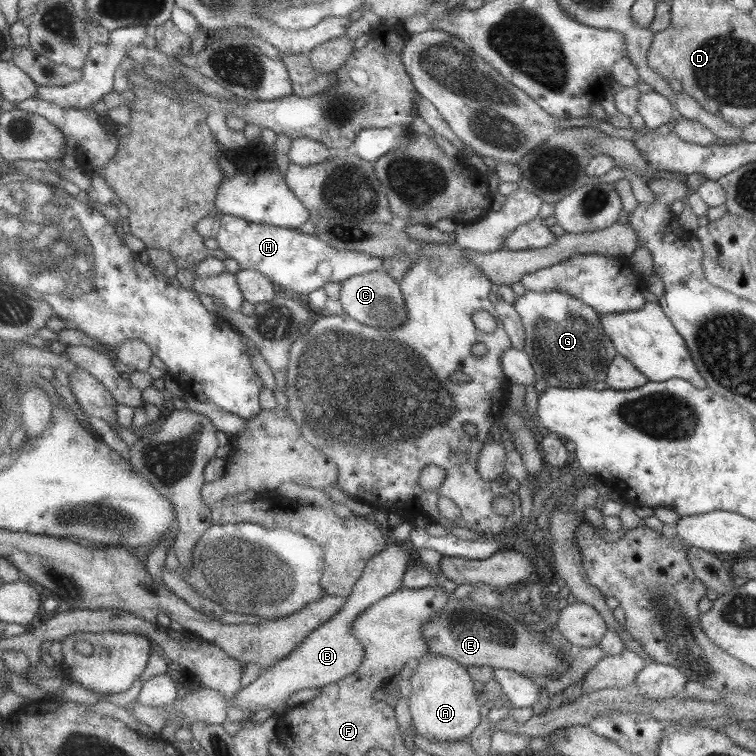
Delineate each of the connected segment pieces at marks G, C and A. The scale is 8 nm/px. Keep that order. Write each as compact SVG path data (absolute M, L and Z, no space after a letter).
M557 290L548 292L526 291L516 298L514 308L521 318L525 330L524 351L529 356L529 362L534 374L545 382L546 388L595 388L605 380L607 366L616 355L611 339L605 334L599 323L599 317L594 308L582 304L577 298L565 295Z
M385 270L355 275L343 280L339 293L339 301L345 315L350 316L361 324L373 328L395 328L405 320L405 307L398 283L387 275Z
M439 656L416 660L412 663L412 670L408 710L415 732L427 741L455 741L467 737L484 715L467 668L447 656Z

